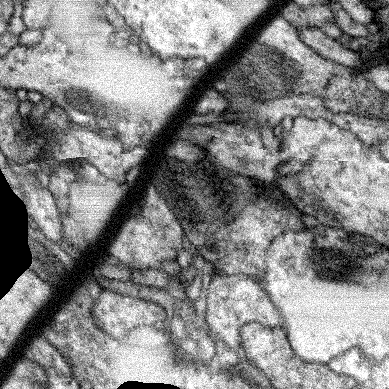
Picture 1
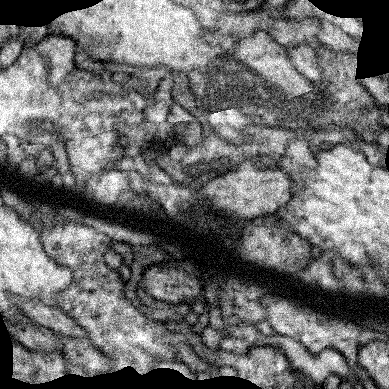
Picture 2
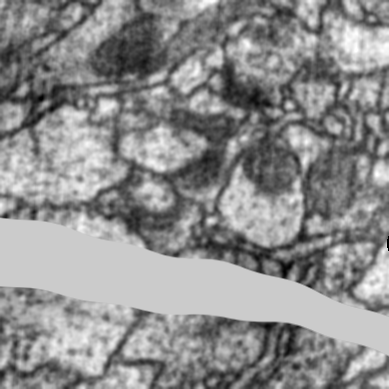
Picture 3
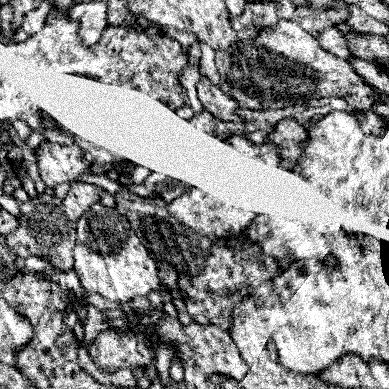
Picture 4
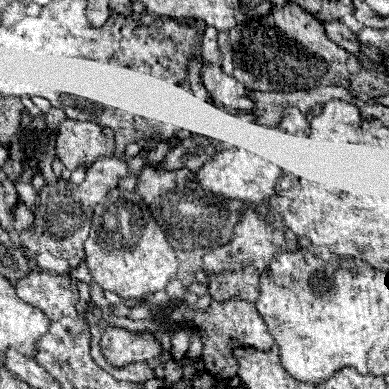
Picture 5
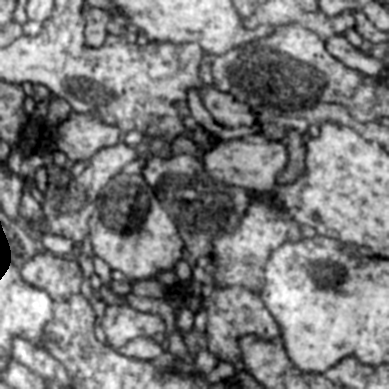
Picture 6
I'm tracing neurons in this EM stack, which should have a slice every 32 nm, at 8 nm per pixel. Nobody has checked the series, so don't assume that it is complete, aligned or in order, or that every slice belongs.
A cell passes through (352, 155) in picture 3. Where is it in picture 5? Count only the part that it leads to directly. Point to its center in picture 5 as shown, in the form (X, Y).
(63, 216)

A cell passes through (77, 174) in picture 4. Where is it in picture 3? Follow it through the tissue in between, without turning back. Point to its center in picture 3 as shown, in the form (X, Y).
(313, 94)

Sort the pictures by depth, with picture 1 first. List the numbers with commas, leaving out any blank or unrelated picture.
1, 6, 5, 4, 2, 3

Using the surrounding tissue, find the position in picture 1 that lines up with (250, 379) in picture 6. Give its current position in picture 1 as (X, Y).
(251, 368)

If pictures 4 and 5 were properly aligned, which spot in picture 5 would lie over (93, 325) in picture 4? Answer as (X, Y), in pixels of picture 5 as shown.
(106, 319)

